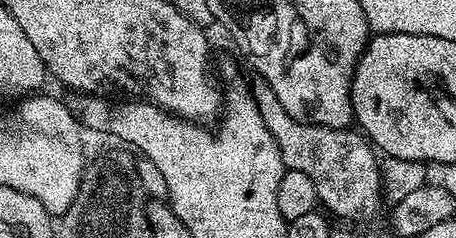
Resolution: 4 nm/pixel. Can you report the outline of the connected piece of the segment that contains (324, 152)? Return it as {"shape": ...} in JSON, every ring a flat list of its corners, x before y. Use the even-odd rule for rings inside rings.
{"shape":[[259,79,253,81,250,88,258,107,258,115,262,115,262,123,266,123,270,135,274,135,274,143,278,143,284,168,302,171,302,175,309,177,310,183,314,183,319,204,325,210,330,209,348,221,370,220,379,211,380,201,382,202,382,165,379,160,376,162,377,150,351,128,331,129,302,123,286,115,286,109,282,107,282,103,278,103,278,97,274,95,272,88]]}

